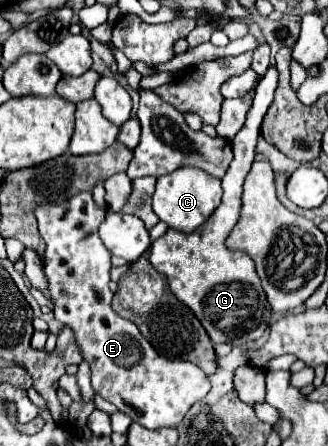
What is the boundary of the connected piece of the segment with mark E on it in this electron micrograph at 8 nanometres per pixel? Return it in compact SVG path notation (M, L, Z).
M81 192L73 196L67 202L61 204L41 204L35 210L37 222L39 222L39 232L43 240L47 242L45 250L45 274L49 280L49 292L53 296L53 312L59 322L65 326L73 328L77 344L83 352L83 360L91 364L93 372L93 390L95 394L103 396L111 404L115 404L121 412L131 416L133 422L149 428L149 430L159 430L165 426L177 426L183 416L189 412L189 408L199 402L201 398L207 396L211 390L207 374L185 360L169 360L161 356L159 352L153 350L153 346L143 338L139 328L121 318L117 312L111 308L113 292L109 290L109 270L111 270L111 254L101 242L97 228L103 222L107 210L99 208L93 202L91 192Z

